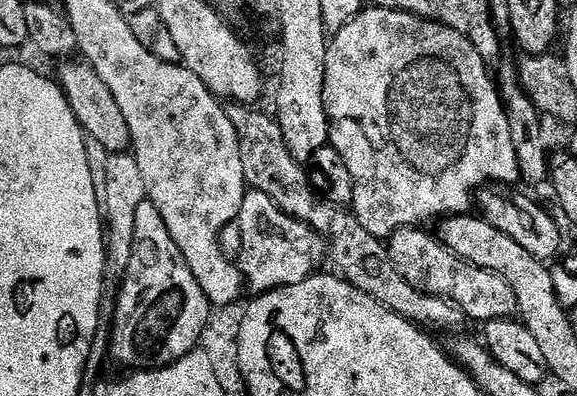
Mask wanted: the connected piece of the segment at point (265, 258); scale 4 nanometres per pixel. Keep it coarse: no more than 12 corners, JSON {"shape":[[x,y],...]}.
{"shape":[[268,207],[234,262],[255,294],[306,285],[329,256],[309,225]]}

